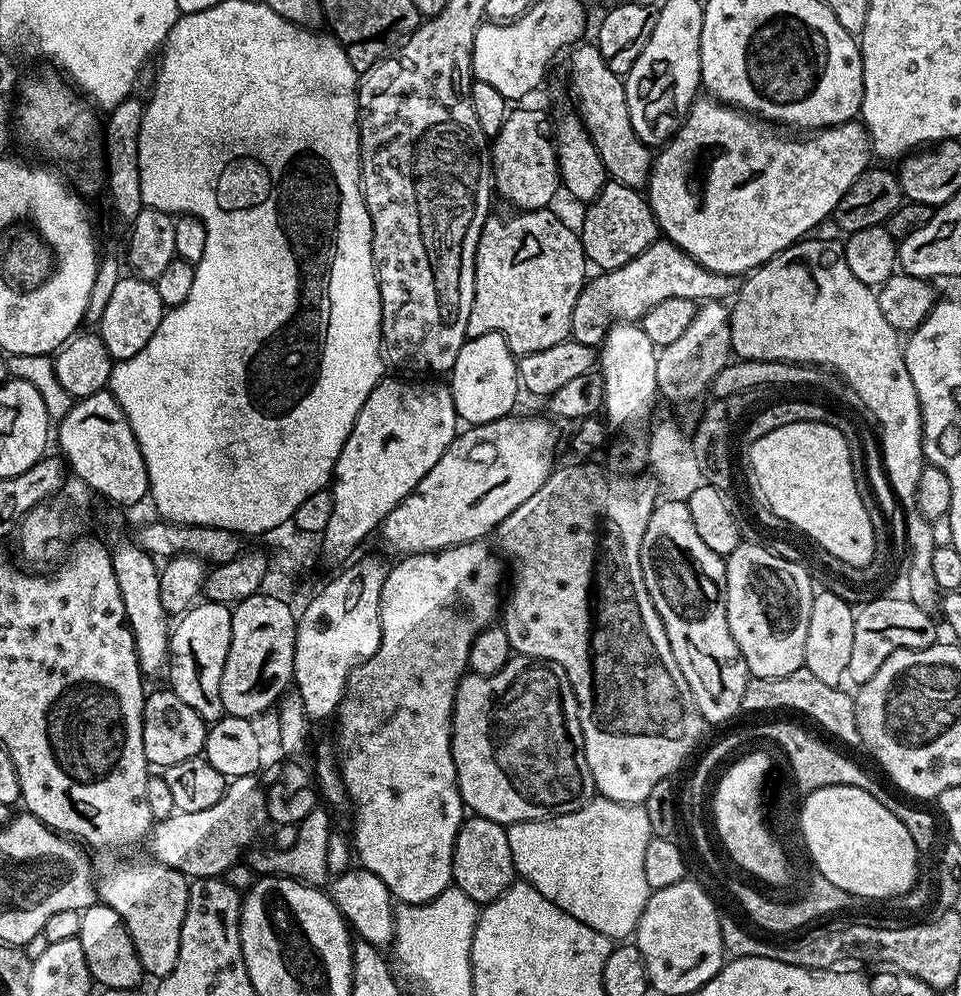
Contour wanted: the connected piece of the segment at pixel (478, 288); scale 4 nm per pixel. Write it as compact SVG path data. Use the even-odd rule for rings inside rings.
M536 208L532 212L520 210L512 215L516 216L509 220L496 214L489 215L480 232L476 243L474 302L466 322L466 337L497 332L506 338L510 350L522 357L547 350L571 337L570 318L574 314L574 302L578 302L578 294L585 286L590 264L577 229L567 228L552 210Z

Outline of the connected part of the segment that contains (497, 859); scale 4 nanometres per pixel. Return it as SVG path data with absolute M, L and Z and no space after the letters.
M475 814L469 815L464 823L461 824L454 842L454 850L452 851L452 884L461 888L475 904L483 906L498 899L516 879L514 854L510 854L510 838L508 837L507 827L494 822L490 818L482 818Z

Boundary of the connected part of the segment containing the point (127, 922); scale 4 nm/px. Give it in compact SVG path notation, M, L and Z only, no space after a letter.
M155 859L136 860L133 864L120 864L112 868L104 877L98 880L99 903L118 910L118 918L126 926L130 938L134 942L134 950L140 959L140 965L150 977L163 978L174 970L178 962L178 950L182 938L182 922L186 918L186 902L188 901L189 877L165 864L156 863Z

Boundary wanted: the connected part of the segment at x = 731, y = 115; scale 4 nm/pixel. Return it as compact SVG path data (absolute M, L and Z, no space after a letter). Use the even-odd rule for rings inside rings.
M697 98L692 101L692 108L689 110L688 115L685 116L683 124L680 125L680 131L676 133L675 136L672 137L671 140L668 141L667 144L663 145L659 149L658 155L655 157L654 163L652 165L652 171L648 177L648 182L646 185L646 199L649 206L652 207L652 213L656 215L656 223L658 225L659 231L663 233L667 239L671 240L672 243L678 245L684 253L690 257L691 260L696 261L697 264L700 265L701 268L704 268L708 272L717 272L718 274L726 274L727 276L739 277L741 275L740 272L744 272L743 274L751 273L753 270L757 268L761 268L763 264L765 264L770 258L774 258L781 252L782 250L786 250L791 246L791 244L799 244L801 240L805 239L809 234L815 233L812 232L816 227L819 226L820 223L823 222L824 219L831 217L833 213L836 211L836 207L838 206L838 202L842 202L842 198L846 194L846 190L850 190L850 186L854 186L854 182L863 172L868 171L870 165L874 160L874 153L872 151L872 140L868 137L868 131L865 130L863 123L859 119L847 120L844 124L836 124L832 128L822 128L816 131L813 131L811 134L805 135L808 136L805 140L795 140L792 136L783 136L781 129L777 127L777 125L767 121L760 119L759 116L755 114L749 114L746 112L741 112L739 108L730 108L727 104L721 104L719 100L713 100L711 98Z

